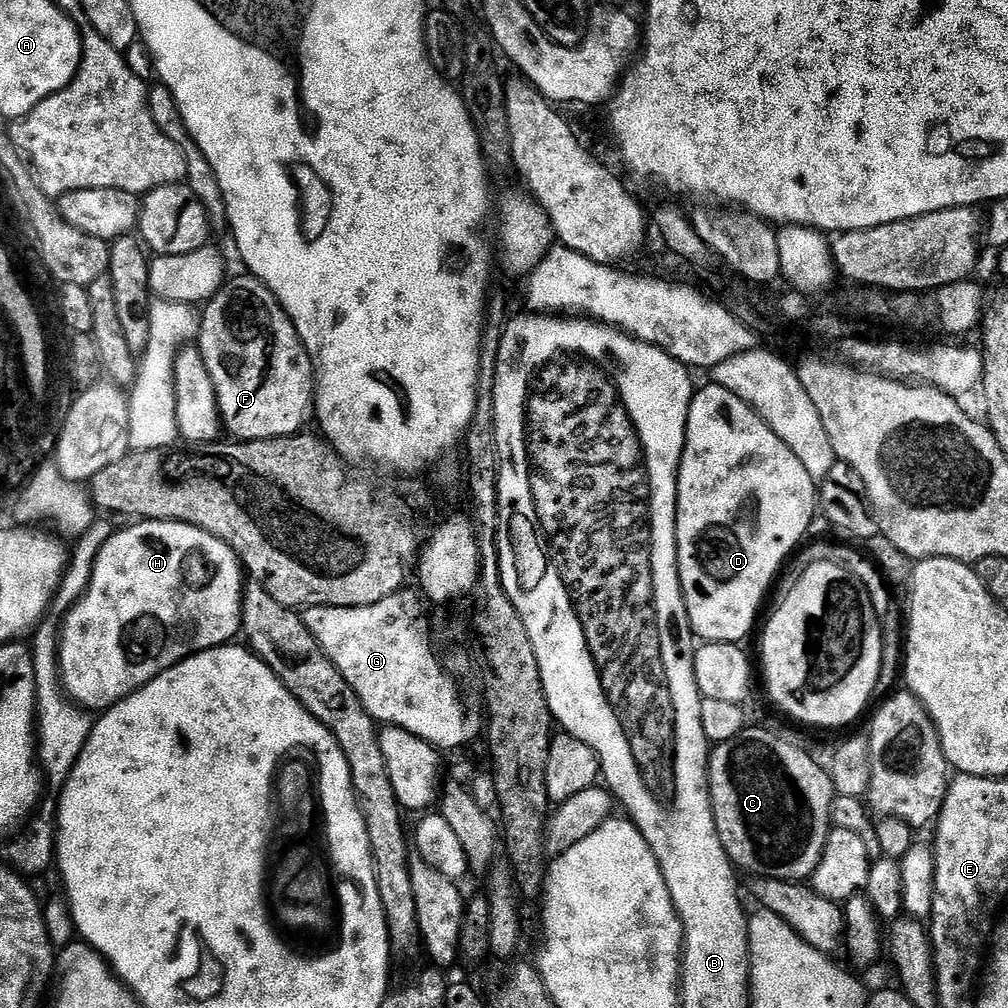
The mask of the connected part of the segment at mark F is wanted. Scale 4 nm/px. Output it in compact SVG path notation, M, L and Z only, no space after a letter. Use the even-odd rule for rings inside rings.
M243 274L244 276L236 276L227 281L224 287L207 301L208 308L198 320L198 347L202 358L206 362L206 370L210 370L210 378L214 382L214 390L218 398L218 410L220 411L220 419L223 427L226 429L229 437L235 438L237 441L245 440L269 440L275 436L295 436L301 431L300 428L304 424L304 419L309 419L310 409L314 404L314 369L312 367L312 359L308 356L308 352L304 349L304 344L298 338L298 330L292 325L292 319L284 313L284 308L276 301L276 295L269 290L268 285L262 280L256 279L251 274Z

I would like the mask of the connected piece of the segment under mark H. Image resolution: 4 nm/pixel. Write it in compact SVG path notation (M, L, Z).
M140 518L129 524L132 525L122 529L121 532L113 531L109 535L108 541L100 547L100 553L96 556L96 564L92 567L92 577L88 583L88 589L84 591L77 604L73 604L67 612L63 613L62 623L58 628L58 663L62 687L71 699L88 710L111 708L119 700L125 700L131 692L137 692L145 684L149 684L155 676L162 675L167 668L173 668L180 661L187 660L192 653L203 652L205 648L227 644L235 637L232 636L235 632L237 635L241 631L240 601L244 598L246 576L242 571L240 557L227 542L210 534L205 528L187 524L185 520Z

